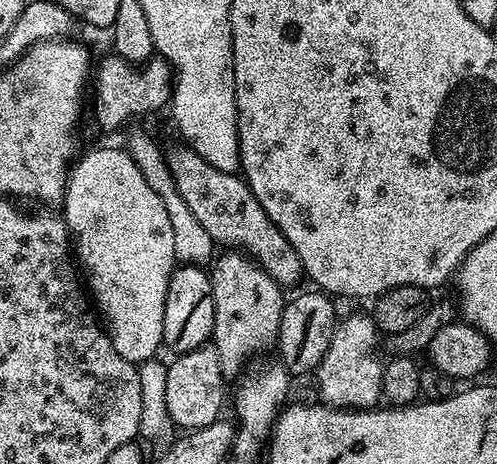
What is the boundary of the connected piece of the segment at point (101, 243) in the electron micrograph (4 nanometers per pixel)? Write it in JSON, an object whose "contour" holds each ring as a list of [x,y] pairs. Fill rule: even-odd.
{"contour":[[[126,148],[91,149],[85,153],[70,166],[67,190],[61,202],[61,216],[67,223],[78,268],[85,278],[90,300],[107,330],[108,339],[121,359],[140,363],[149,360],[163,345],[165,299],[171,272],[177,267],[173,227],[169,223],[169,214],[165,212],[165,203],[161,203],[161,195],[145,183],[145,175],[141,175]]]}

